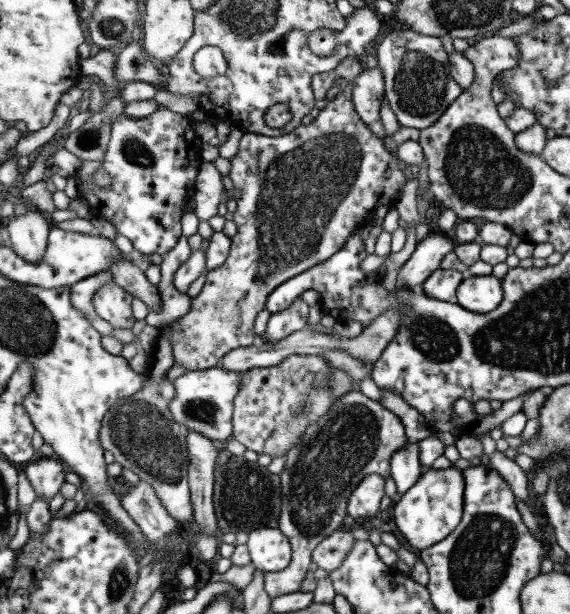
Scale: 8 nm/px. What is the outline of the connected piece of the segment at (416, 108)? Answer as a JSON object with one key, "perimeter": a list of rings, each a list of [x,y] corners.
{"perimeter":[[[406,28],[390,32],[378,44],[376,60],[384,78],[384,98],[400,126],[418,128],[422,132],[432,126],[462,94],[462,88],[450,74],[448,54],[442,50],[442,42],[436,36],[420,36]]]}

